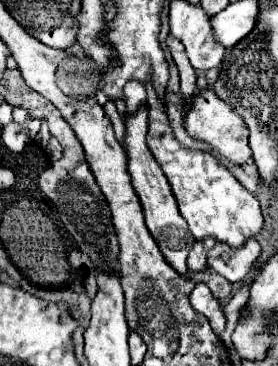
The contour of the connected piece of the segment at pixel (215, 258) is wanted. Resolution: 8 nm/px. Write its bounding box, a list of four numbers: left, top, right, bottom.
[208,237,260,283]

